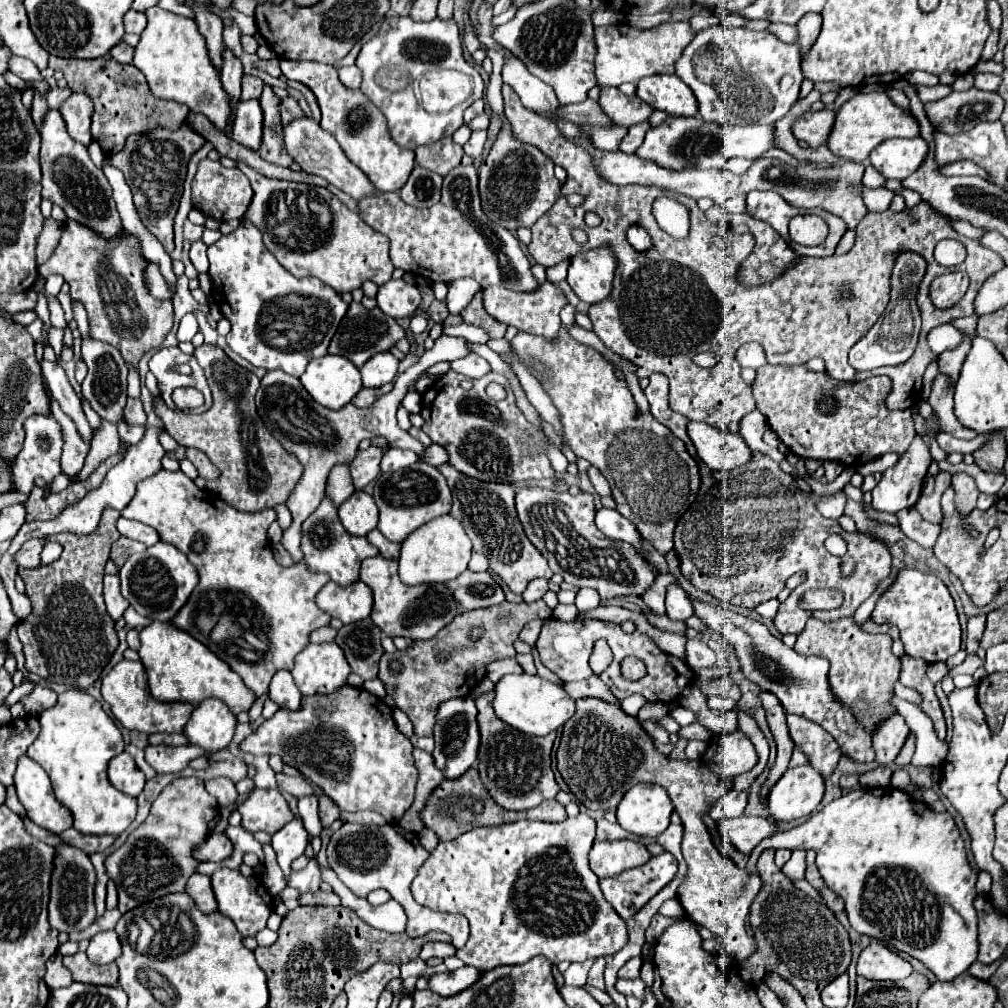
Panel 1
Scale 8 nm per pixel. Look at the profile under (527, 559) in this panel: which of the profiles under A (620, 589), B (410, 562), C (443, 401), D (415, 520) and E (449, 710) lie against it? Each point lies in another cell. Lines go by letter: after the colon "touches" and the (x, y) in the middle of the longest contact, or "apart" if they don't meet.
A: touches (527, 536)
B: touches (464, 529)
C: touches (476, 477)
D: touches (448, 486)
E: apart

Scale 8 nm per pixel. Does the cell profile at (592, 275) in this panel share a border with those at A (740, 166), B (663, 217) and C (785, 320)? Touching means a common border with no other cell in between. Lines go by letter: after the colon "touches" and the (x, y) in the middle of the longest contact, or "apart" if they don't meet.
A: apart
B: apart
C: touches (615, 267)

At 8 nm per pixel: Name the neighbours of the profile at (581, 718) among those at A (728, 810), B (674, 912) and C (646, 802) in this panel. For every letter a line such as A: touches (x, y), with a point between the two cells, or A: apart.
A: touches (715, 801)
B: touches (682, 907)
C: touches (649, 783)

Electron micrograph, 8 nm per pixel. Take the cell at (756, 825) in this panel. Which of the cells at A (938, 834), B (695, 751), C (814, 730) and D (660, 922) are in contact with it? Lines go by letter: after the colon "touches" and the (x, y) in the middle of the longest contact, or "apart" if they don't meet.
A: touches (761, 841)
B: apart
C: apart
D: apart

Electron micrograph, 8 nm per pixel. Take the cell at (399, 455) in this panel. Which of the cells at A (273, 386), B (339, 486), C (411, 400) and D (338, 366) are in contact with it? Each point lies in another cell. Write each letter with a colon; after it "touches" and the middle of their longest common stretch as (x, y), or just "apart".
A: touches (405, 448)
B: apart
C: apart
D: apart

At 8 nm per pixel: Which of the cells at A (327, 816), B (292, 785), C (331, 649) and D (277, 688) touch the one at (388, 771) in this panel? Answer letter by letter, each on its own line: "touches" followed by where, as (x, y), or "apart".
A: touches (333, 801)
B: touches (308, 779)
C: touches (326, 693)
D: touches (292, 709)

